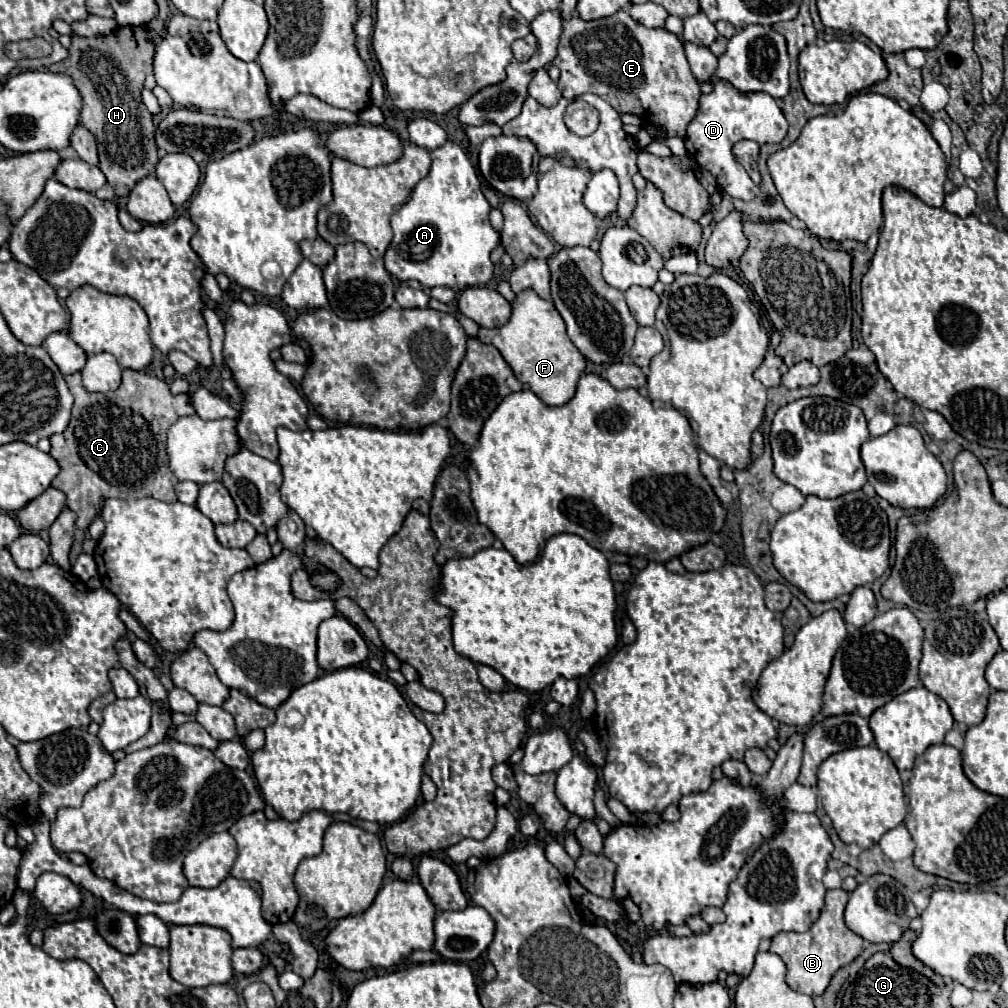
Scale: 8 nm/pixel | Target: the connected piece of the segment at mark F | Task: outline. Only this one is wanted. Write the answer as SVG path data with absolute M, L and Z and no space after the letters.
M534 291L518 293L510 321L496 329L480 329L478 339L494 345L524 387L534 391L546 405L566 405L574 397L586 359L568 339L566 323L552 301L540 299Z

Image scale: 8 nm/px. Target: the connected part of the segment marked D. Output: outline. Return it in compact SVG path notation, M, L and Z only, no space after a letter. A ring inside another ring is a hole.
M716 81L708 95L700 97L700 109L686 129L686 151L692 163L716 177L718 187L730 197L750 201L758 195L758 185L752 183L750 175L740 167L732 155L732 145L742 139L752 139L756 143L780 143L786 137L788 121L782 115L776 99L768 93L742 93L728 81ZM754 185L754 195L752 195Z

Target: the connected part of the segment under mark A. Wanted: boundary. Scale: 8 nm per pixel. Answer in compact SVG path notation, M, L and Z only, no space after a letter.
M446 141L442 147L428 151L432 165L428 175L414 187L410 199L392 215L392 231L394 239L384 255L386 271L394 275L400 281L414 279L422 283L422 287L452 287L456 293L464 291L466 287L474 285L486 285L492 279L494 263L490 259L490 253L500 245L500 233L490 225L488 211L490 203L486 201L480 179L464 155L464 151L452 143Z

